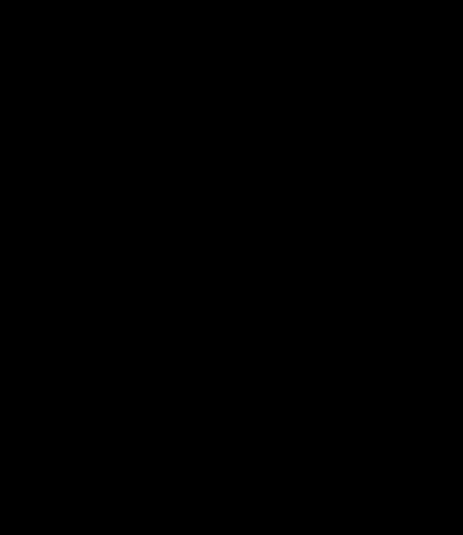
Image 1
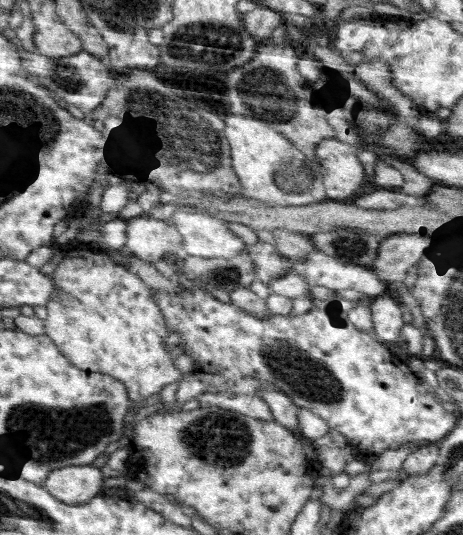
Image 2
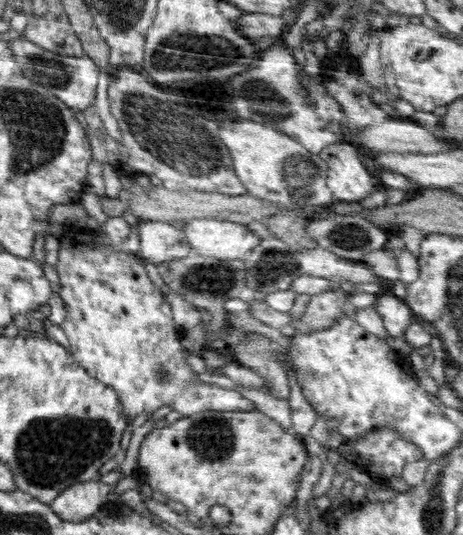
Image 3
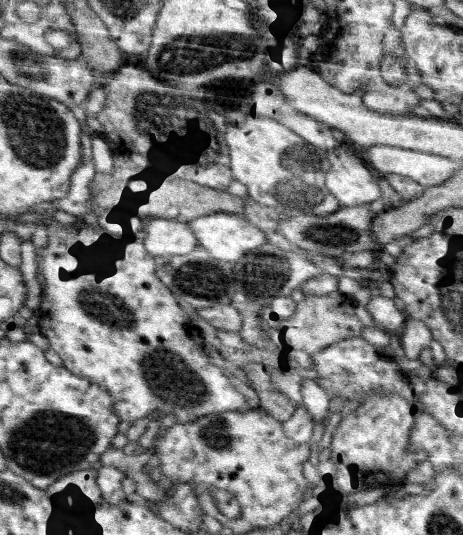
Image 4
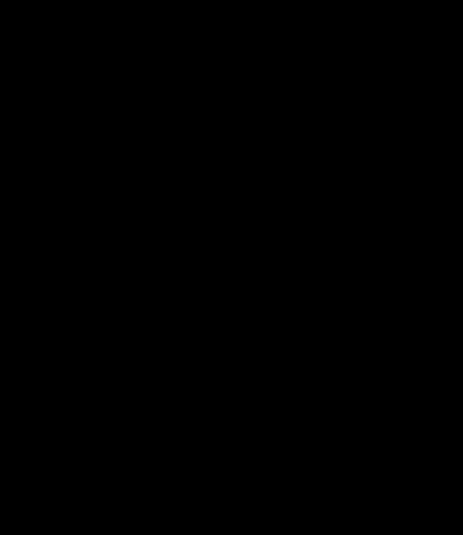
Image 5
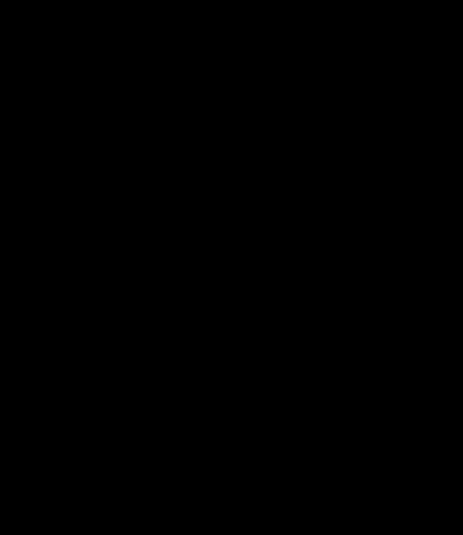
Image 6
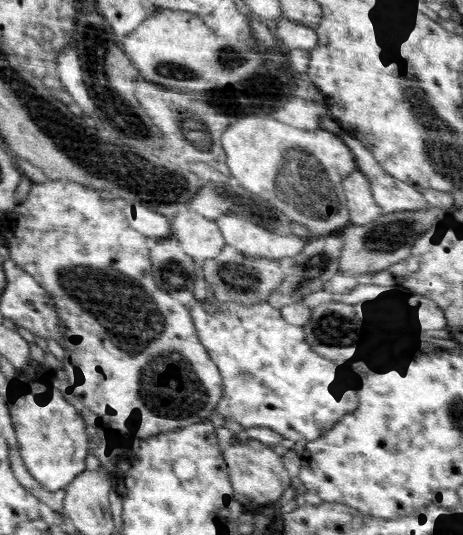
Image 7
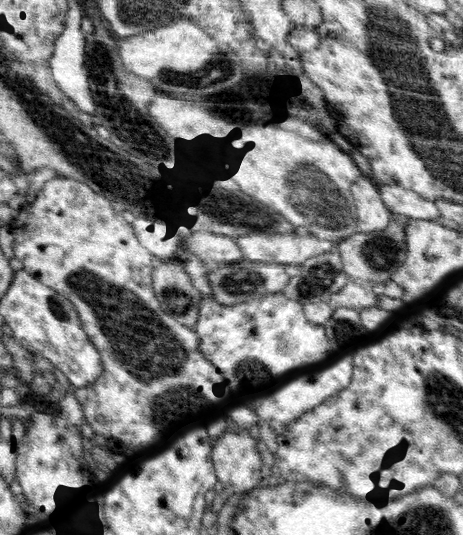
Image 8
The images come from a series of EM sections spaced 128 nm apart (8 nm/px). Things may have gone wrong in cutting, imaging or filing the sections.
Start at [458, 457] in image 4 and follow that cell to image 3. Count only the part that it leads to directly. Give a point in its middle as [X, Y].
[347, 375]

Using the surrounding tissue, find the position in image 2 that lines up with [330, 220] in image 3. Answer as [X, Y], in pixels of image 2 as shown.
[325, 223]

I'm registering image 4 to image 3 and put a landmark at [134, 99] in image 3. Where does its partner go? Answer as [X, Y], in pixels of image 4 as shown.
[141, 95]

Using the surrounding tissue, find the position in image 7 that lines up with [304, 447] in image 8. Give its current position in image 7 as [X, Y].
[327, 466]

